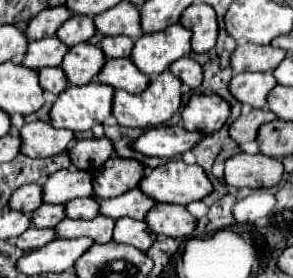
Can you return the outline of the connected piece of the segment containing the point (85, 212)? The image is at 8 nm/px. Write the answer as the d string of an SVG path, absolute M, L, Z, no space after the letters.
M72 199L66 203L66 217L70 219L92 219L98 215L94 199Z

